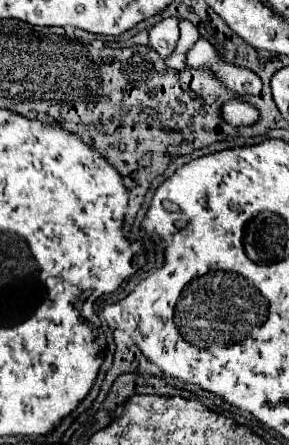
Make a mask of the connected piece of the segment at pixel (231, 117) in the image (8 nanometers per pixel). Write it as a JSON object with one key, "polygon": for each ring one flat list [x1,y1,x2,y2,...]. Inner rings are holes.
{"polygon":[[228,100,220,108,220,116,224,122,232,126,254,126,260,120,260,112,256,106,244,100]]}

